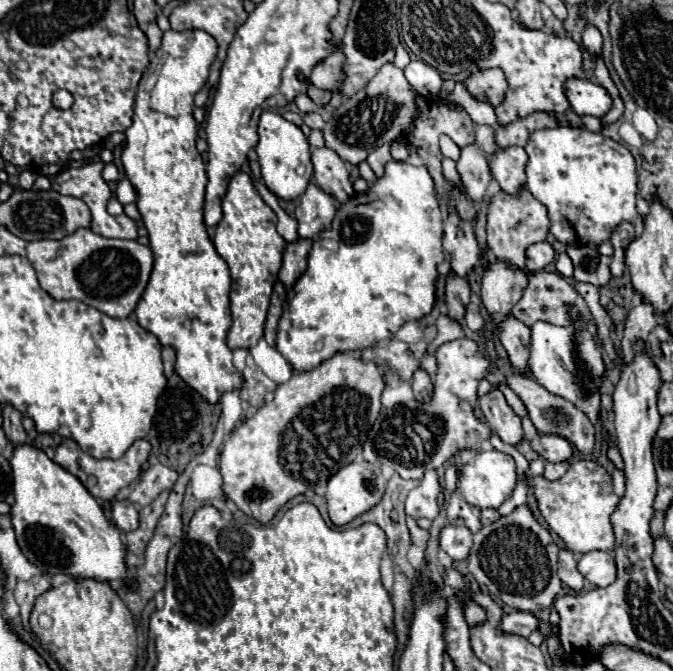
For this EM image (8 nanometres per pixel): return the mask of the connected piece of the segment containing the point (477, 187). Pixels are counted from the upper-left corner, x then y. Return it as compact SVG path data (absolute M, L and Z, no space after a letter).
M468 144L462 148L462 156L458 160L460 178L468 190L468 196L474 200L482 200L486 188L492 180L492 172L488 170L488 158L476 144Z

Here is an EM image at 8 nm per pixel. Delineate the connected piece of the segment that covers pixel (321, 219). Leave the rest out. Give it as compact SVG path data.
M310 182L308 190L300 196L300 204L296 208L300 238L316 240L320 230L330 228L336 208L338 208L336 200L322 192L314 182Z

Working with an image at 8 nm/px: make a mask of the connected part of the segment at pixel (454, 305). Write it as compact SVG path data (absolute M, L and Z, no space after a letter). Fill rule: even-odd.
M448 276L448 284L446 284L446 306L448 306L448 316L456 322L464 322L464 314L466 314L466 306L468 304L468 296L470 296L470 286L464 278L456 278L456 276Z

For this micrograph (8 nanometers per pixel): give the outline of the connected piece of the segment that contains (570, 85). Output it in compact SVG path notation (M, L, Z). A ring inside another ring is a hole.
M572 78L564 84L564 92L566 92L566 98L570 100L570 106L572 110L578 114L578 116L604 116L610 106L612 106L612 98L610 94L598 86L596 82L592 80L578 80L578 78Z

